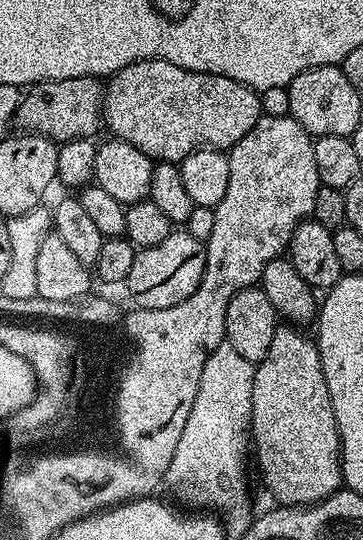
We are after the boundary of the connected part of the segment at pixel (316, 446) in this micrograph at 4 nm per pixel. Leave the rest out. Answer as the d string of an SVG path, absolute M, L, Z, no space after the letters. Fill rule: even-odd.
M297 325L278 326L275 337L271 337L267 357L254 366L251 389L251 447L254 452L257 450L257 461L261 465L266 489L277 498L278 504L287 507L307 507L310 503L319 503L343 487L341 434L331 409L321 354L316 342L301 331L304 330Z

